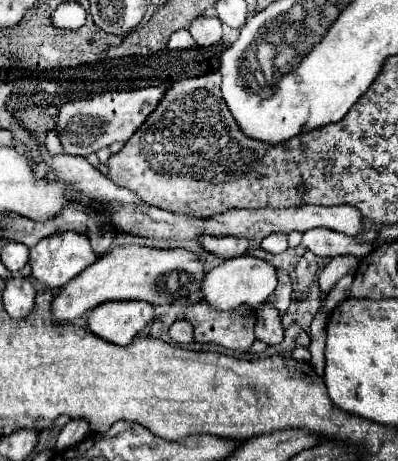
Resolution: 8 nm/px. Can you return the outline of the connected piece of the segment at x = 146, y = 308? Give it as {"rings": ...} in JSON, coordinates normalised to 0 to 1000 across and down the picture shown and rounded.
{"rings":[[[266,653],[221,679],[221,714],[291,748],[322,748],[387,692],[387,662],[367,653]]]}

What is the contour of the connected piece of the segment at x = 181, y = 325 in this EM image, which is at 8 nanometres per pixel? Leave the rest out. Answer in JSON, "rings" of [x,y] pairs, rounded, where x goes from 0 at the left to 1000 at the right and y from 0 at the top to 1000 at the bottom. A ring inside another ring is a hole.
{"rings":[[[437,696],[427,705],[427,731],[447,744],[477,744],[482,740],[482,705],[472,696]]]}

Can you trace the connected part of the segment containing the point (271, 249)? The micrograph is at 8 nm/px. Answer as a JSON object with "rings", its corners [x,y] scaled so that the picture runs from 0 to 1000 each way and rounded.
{"rings":[[[688,505],[688,510],[678,510],[678,514],[668,514],[658,527],[653,527],[653,536],[663,540],[663,544],[673,544],[673,549],[714,549],[719,540],[724,540],[724,523],[719,523],[719,510],[714,505]]]}

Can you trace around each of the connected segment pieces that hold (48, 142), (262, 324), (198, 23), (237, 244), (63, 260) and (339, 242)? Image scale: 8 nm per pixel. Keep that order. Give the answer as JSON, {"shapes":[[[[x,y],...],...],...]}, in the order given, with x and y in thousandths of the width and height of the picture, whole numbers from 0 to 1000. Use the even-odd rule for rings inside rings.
{"shapes":[[[[123,284],[116,293],[113,315],[121,323],[121,332],[128,336],[143,336],[146,332],[158,332],[156,315],[146,295],[136,284]]],[[[658,657],[643,670],[638,722],[643,722],[643,735],[653,735],[673,748],[698,748],[714,735],[714,709],[704,701],[704,679],[688,662]]],[[[503,33],[482,46],[477,54],[477,76],[487,80],[487,89],[503,102],[528,102],[538,93],[553,89],[558,80],[558,50],[548,46],[548,37],[518,37]]],[[[513,514],[513,518],[503,518],[503,527],[518,544],[578,562],[578,557],[613,553],[628,531],[628,518],[613,518],[613,514]]],[[[161,501],[161,505],[136,505],[95,523],[75,540],[75,579],[80,579],[80,601],[90,601],[101,614],[121,618],[126,627],[151,627],[171,610],[181,610],[196,592],[206,592],[216,579],[226,579],[246,553],[226,536],[226,518],[206,505],[186,501]]],[[[789,492],[764,501],[759,531],[799,557],[844,557],[864,549],[915,557],[935,544],[935,527],[899,527],[879,510],[864,510],[819,492]]]]}

